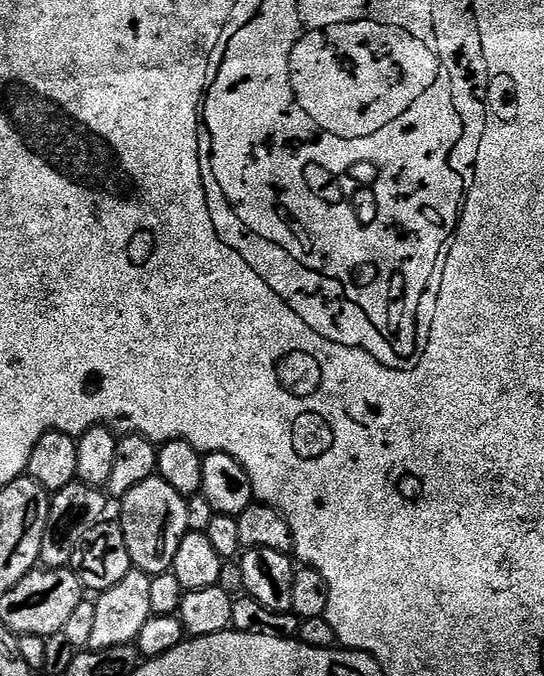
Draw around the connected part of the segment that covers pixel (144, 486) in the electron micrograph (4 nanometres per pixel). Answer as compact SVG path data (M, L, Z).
M154 474L141 484L129 487L123 496L118 523L126 535L126 546L130 550L132 563L151 577L160 576L171 569L174 554L178 554L178 546L190 530L188 500L160 474Z

